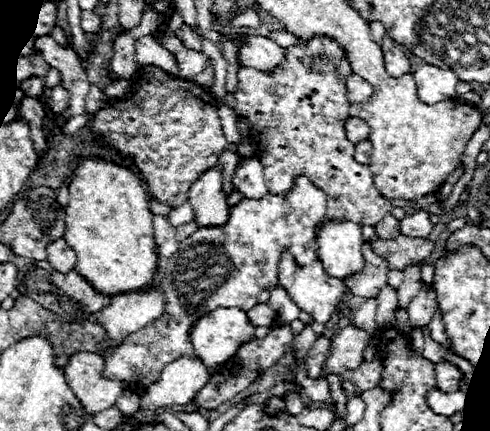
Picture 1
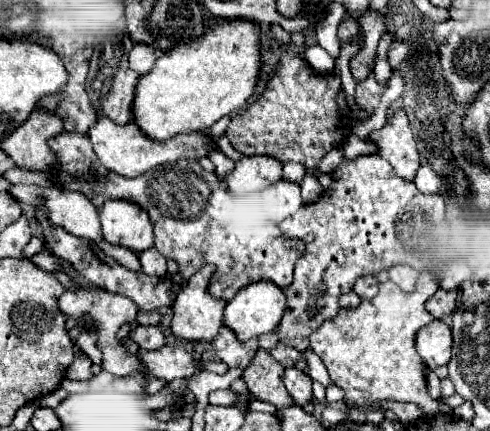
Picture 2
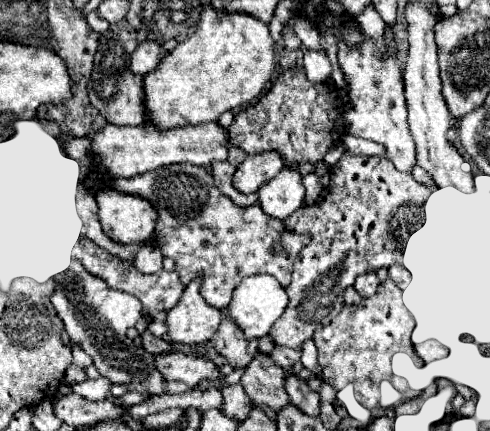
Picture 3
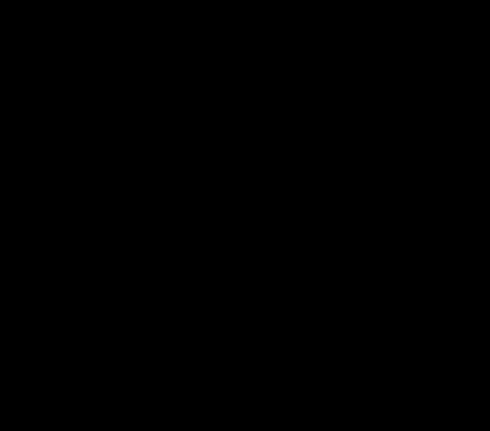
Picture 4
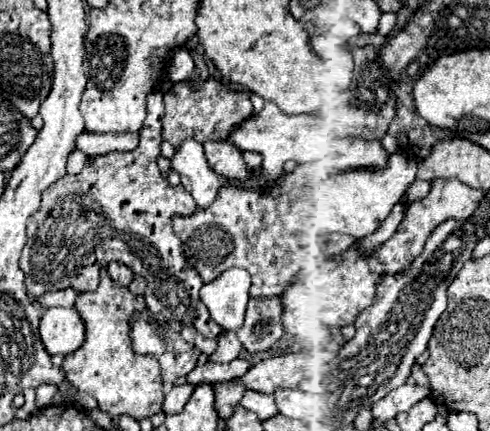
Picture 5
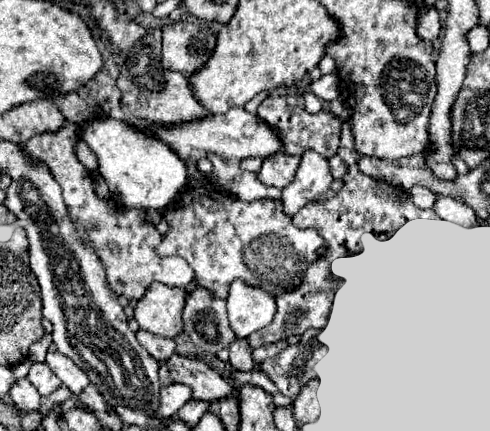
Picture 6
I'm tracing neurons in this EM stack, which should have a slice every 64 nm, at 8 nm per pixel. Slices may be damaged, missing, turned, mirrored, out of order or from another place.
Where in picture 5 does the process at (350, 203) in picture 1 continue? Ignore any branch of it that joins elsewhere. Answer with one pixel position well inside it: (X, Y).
(118, 209)

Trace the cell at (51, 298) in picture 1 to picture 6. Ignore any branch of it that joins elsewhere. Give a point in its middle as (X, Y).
(162, 97)

